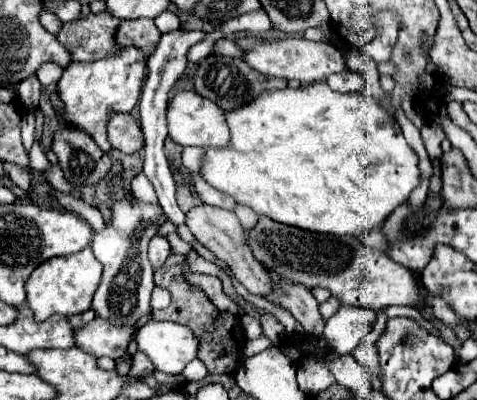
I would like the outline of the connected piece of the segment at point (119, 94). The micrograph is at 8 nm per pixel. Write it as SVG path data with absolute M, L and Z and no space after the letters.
M119 47L117 53L91 63L71 61L71 67L65 67L63 77L57 83L59 97L65 103L63 119L75 127L85 129L95 139L95 143L101 147L103 153L111 151L111 145L105 133L109 111L131 111L135 107L147 73L145 61L147 61L147 55L143 49Z

